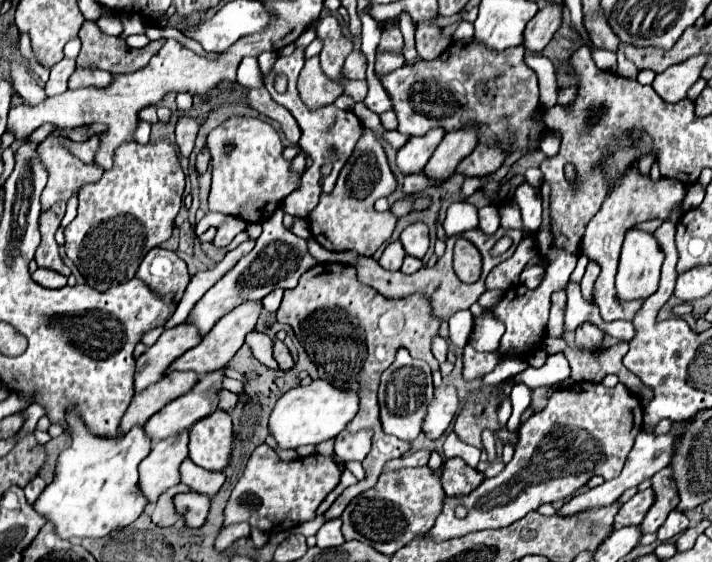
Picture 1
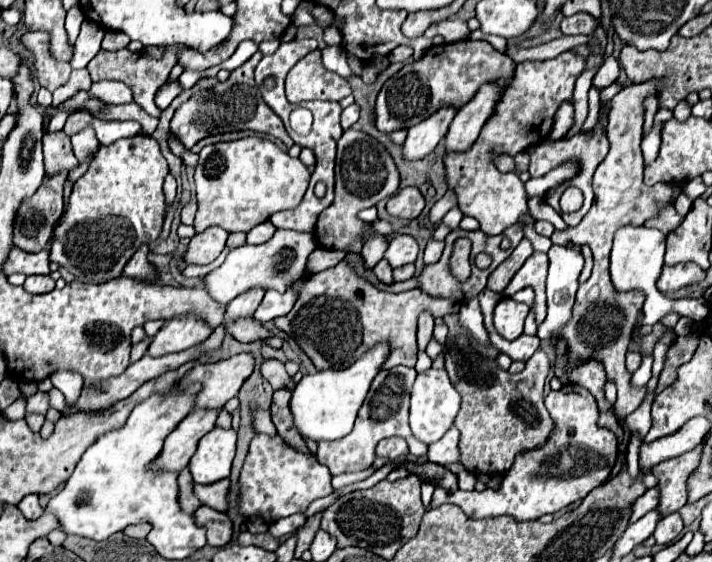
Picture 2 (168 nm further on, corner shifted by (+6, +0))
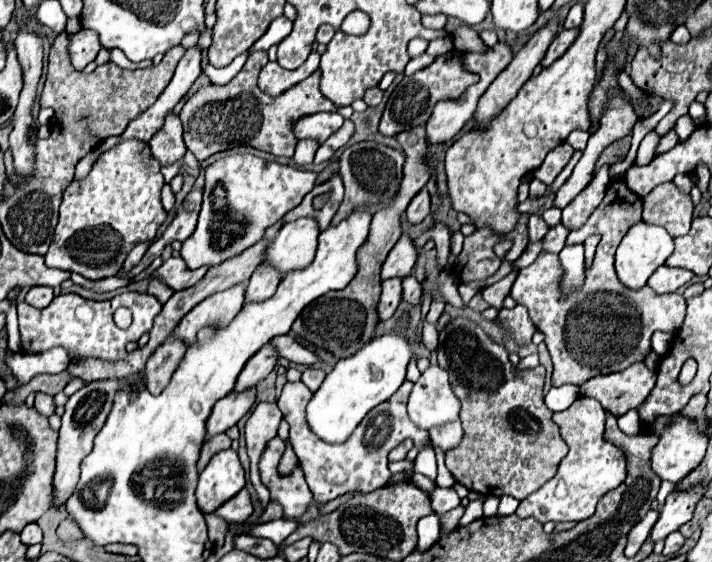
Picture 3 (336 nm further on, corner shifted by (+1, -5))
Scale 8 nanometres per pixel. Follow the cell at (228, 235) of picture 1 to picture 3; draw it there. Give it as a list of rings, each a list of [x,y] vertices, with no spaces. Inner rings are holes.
[[[169,258],[165,260],[155,272],[151,272],[147,278],[157,278],[161,280],[167,288],[171,288],[173,292],[179,292],[179,290],[185,290],[185,288],[191,288],[195,286],[203,276],[205,276],[207,268],[199,268],[195,272],[187,272],[187,266],[183,264],[183,260],[177,258]]]

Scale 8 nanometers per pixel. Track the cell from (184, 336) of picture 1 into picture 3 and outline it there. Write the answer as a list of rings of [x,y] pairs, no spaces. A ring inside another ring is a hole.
[[[237,284],[233,288],[227,288],[223,292],[215,292],[201,300],[189,314],[183,316],[183,320],[175,328],[175,336],[181,338],[185,344],[193,344],[197,338],[197,332],[209,324],[231,322],[233,316],[239,312],[245,300],[245,288],[247,284]]]

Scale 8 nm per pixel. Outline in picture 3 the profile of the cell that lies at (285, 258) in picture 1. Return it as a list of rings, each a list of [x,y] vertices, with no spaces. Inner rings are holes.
[[[299,218],[295,222],[287,222],[273,244],[267,248],[265,260],[275,266],[283,274],[307,268],[315,258],[319,224],[313,218]]]

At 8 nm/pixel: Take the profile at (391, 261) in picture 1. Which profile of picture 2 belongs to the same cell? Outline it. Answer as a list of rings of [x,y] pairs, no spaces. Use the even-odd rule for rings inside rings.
[[[382,259],[382,261],[376,263],[374,273],[376,273],[376,277],[378,277],[380,281],[384,281],[384,283],[392,283],[392,267],[390,267],[390,263],[388,263],[386,259]]]

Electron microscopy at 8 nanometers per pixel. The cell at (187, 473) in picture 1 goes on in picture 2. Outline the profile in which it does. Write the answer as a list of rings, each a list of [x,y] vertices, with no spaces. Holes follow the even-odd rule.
[[[228,479],[210,483],[210,485],[192,483],[194,495],[202,501],[202,505],[208,505],[208,507],[212,507],[212,509],[216,509],[216,511],[226,511],[226,509],[228,509],[228,505],[226,505],[228,487],[230,487],[230,481],[228,481]]]

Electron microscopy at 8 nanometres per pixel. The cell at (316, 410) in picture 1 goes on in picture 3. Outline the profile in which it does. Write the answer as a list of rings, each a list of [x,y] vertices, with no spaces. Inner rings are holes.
[[[397,332],[377,336],[359,352],[355,352],[355,356],[341,358],[307,406],[307,422],[311,430],[321,440],[331,444],[341,444],[343,440],[347,440],[347,436],[351,436],[365,414],[377,404],[389,400],[405,382],[407,364],[411,362],[411,358],[411,342]]]

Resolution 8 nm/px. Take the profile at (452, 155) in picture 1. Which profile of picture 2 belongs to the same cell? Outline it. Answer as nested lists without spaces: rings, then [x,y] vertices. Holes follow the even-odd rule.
[[[488,83],[480,87],[478,95],[474,95],[474,99],[466,107],[462,107],[462,111],[456,113],[444,137],[446,153],[468,151],[474,145],[480,135],[480,129],[484,127],[484,121],[488,121],[494,113],[494,105],[500,97],[502,85],[504,83]]]

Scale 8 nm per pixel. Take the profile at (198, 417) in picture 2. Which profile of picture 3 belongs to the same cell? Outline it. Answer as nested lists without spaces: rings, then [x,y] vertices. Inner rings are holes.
[[[249,388],[243,392],[233,392],[225,398],[221,398],[211,412],[211,418],[207,420],[207,438],[225,432],[227,428],[235,426],[255,404],[257,390]]]

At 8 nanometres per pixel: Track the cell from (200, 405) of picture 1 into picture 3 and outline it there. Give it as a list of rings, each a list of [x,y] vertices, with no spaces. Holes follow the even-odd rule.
[[[265,344],[265,346],[245,364],[243,372],[239,374],[239,380],[237,380],[235,390],[239,392],[239,388],[257,386],[257,382],[261,382],[263,378],[267,378],[267,374],[277,366],[277,360],[279,360],[279,352],[277,352],[271,344]]]

